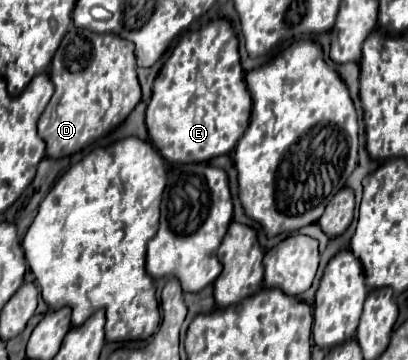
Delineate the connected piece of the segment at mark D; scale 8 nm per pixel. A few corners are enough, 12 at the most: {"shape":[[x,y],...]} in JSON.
{"shape":[[70,27],[38,121],[66,157],[140,101],[134,43]]}

